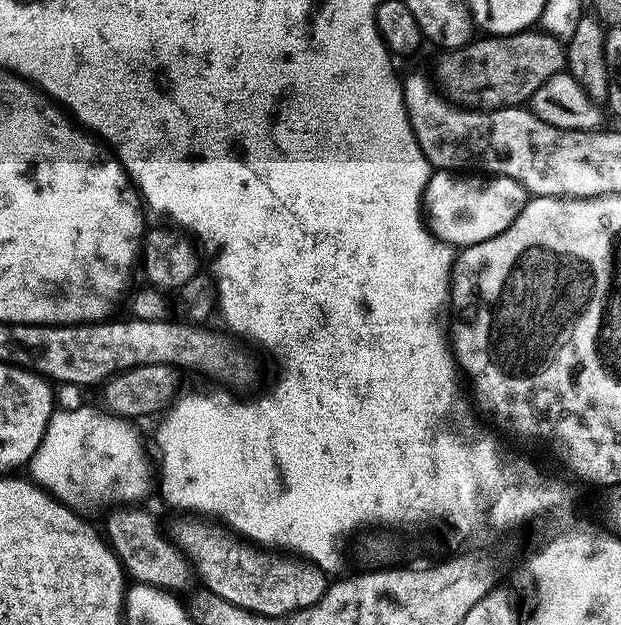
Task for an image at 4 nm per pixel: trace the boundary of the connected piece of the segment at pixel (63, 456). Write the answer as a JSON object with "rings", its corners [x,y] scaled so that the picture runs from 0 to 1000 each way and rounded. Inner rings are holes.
{"rings":[[[105,654],[87,659],[72,685],[69,702],[45,739],[52,768],[68,782],[92,792],[97,782],[118,779],[122,774],[140,787],[169,789],[182,781],[188,795],[227,795],[233,789],[233,744],[227,734],[227,715],[221,709],[221,693],[209,675],[200,667],[184,667],[182,662],[150,654]]]}

